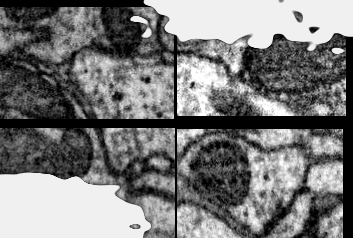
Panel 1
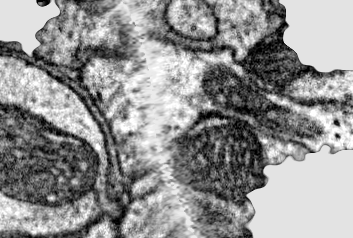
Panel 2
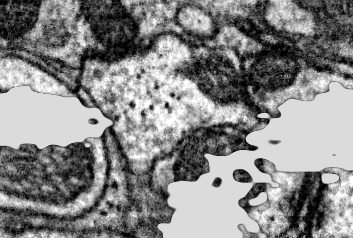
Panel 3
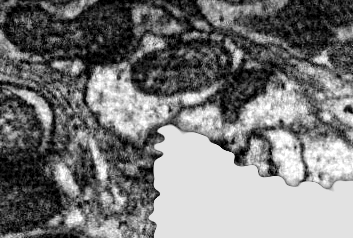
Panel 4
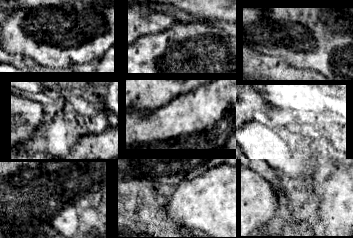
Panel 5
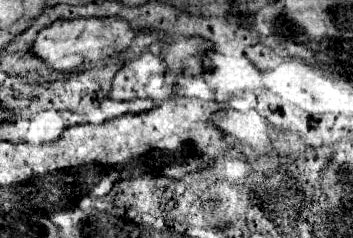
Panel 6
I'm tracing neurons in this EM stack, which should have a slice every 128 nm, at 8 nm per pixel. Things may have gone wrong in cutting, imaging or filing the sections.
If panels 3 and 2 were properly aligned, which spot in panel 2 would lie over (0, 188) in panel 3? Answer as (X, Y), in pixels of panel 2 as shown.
(2, 194)

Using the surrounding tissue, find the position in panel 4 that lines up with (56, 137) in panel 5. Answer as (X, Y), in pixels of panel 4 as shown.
(46, 135)

